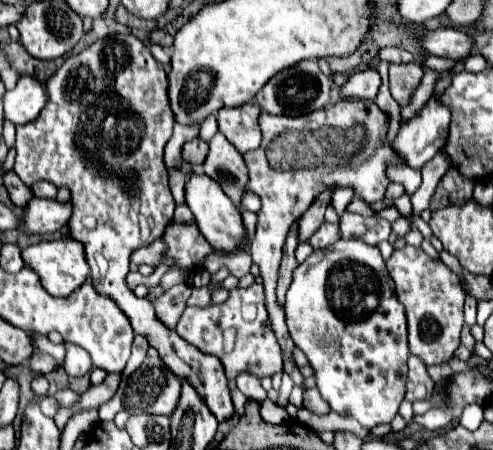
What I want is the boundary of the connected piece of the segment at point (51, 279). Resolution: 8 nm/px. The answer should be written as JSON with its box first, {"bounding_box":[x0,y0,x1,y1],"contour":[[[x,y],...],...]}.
{"bounding_box":[23,238,91,296],"contour":[[[59,238],[59,240],[43,240],[35,246],[29,246],[23,250],[25,264],[31,264],[35,272],[39,272],[39,278],[43,280],[43,288],[51,292],[51,296],[69,296],[75,288],[85,284],[91,278],[91,268],[85,260],[85,248],[81,242],[73,238]]]}

